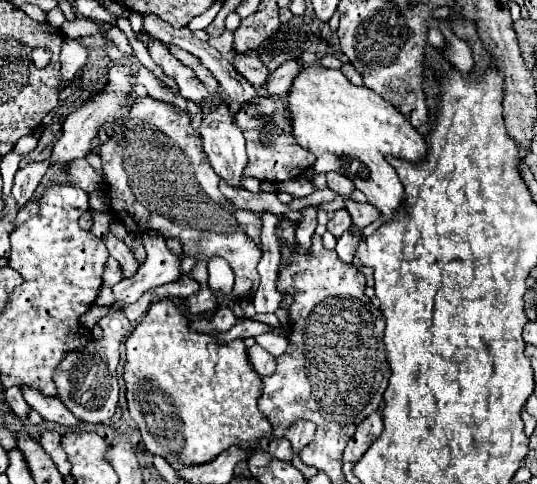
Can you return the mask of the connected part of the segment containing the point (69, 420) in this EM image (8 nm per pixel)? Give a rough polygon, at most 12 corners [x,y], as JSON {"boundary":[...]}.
{"boundary":[[29,384],[25,402],[45,420],[77,426],[79,420],[57,396],[43,396]]}

